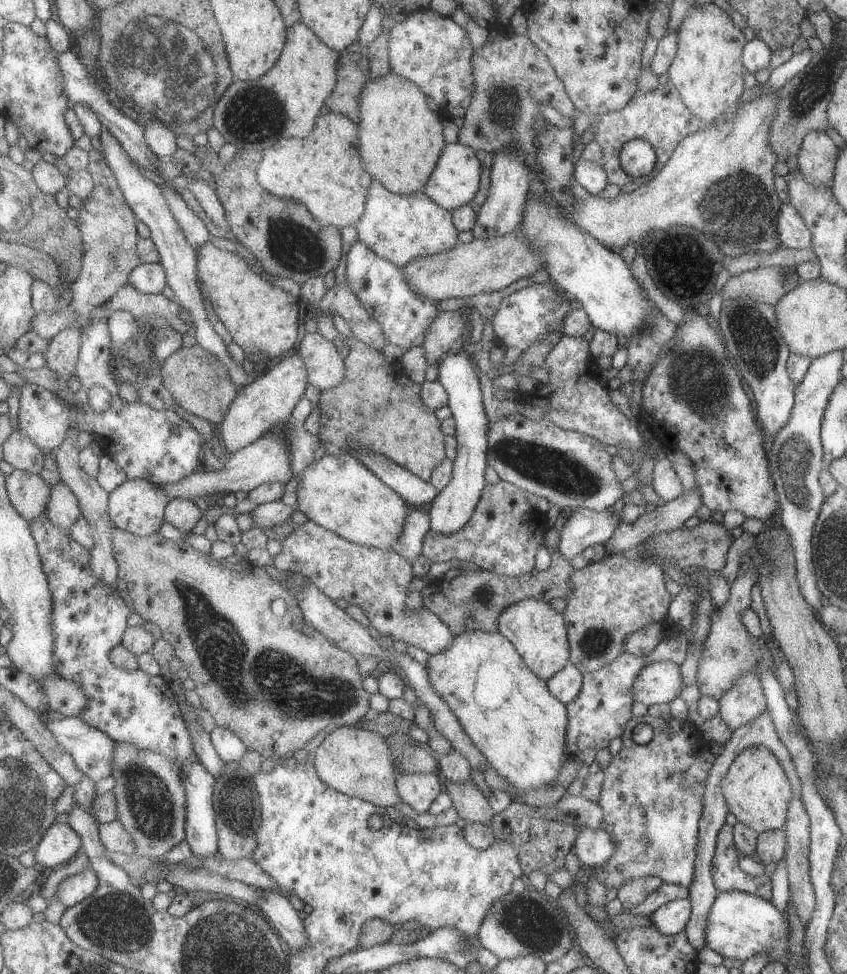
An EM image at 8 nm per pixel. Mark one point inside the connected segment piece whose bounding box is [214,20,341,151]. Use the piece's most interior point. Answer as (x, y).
(284, 103)

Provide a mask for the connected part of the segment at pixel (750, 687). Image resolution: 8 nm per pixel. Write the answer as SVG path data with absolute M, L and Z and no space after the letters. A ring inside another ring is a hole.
M752 672L739 675L718 698L718 715L730 731L747 724L766 709L760 678Z

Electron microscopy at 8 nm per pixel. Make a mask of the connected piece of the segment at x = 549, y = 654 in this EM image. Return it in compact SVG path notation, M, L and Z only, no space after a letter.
M523 599L508 606L497 618L499 631L517 647L526 663L546 681L564 670L572 658L572 646L568 624L563 613L557 612L550 603L537 599Z

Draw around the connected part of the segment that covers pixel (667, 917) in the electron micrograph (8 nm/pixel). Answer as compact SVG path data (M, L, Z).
M675 899L657 907L651 915L647 915L649 922L664 935L672 935L684 930L690 917L689 899Z

